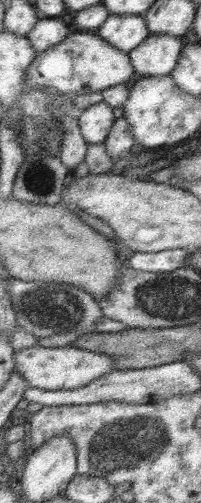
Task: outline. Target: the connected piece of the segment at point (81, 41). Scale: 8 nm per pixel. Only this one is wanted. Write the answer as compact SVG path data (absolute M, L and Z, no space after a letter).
M73 30L59 43L52 45L45 51L38 52L33 57L28 68L24 71L24 87L47 87L64 94L75 95L81 92L100 92L102 89L117 84L129 85L136 76L137 74L131 67L127 53L115 49L93 31Z

